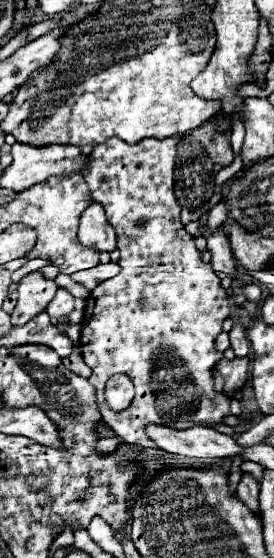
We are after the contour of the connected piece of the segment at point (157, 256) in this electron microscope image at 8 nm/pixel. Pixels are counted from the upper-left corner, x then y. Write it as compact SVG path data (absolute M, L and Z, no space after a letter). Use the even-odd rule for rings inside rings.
M110 137L106 143L94 145L88 169L82 173L92 201L106 209L106 219L118 235L120 249L120 273L100 283L86 301L86 321L80 335L82 357L92 369L88 381L96 387L98 405L108 427L124 441L142 447L154 447L152 439L144 433L146 425L168 425L172 429L190 429L198 423L220 425L230 415L232 401L224 397L224 391L214 389L214 369L224 357L216 351L214 341L222 333L224 319L230 317L230 301L226 299L226 289L220 287L220 277L210 263L202 261L194 237L180 223L180 205L174 199L174 161L176 139L144 139L130 145L118 137ZM116 373L132 377L136 387L136 397L124 411L112 411L104 399L106 381Z

